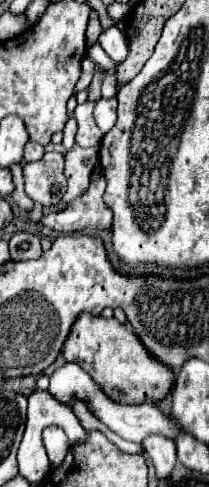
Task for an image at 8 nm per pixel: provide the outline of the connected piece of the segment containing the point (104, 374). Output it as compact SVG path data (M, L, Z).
M82 314L70 330L62 354L68 362L80 364L82 370L100 384L104 394L118 404L162 402L170 396L174 386L174 370L148 352L130 324L120 324L116 318L106 320L102 316Z

